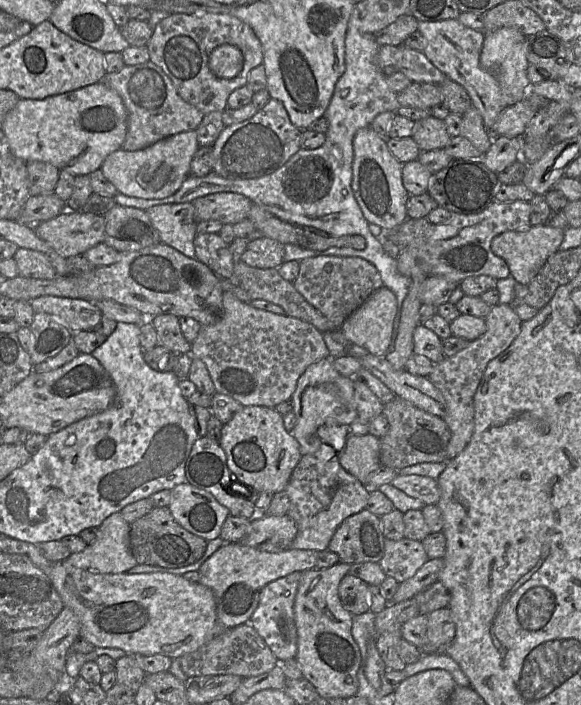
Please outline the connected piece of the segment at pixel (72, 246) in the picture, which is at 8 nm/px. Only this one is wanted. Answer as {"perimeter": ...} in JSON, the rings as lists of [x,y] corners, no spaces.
{"perimeter":[[[66,210],[34,227],[37,236],[65,258],[82,255],[104,242],[105,219],[102,215]]]}

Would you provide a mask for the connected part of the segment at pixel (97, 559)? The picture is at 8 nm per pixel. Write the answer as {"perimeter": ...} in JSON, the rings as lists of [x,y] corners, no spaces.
{"perimeter":[[[120,512],[111,514],[98,527],[92,543],[62,562],[96,573],[126,573],[138,564],[131,552],[130,524]]]}

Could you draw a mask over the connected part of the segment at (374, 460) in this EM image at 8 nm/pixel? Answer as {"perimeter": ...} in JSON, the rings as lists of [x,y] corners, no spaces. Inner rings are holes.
{"perimeter":[[[369,433],[346,435],[339,463],[362,484],[367,485],[369,478],[381,466],[380,438]]]}

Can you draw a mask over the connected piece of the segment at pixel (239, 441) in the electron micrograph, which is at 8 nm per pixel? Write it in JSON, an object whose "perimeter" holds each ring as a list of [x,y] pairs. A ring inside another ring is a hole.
{"perimeter":[[[243,407],[223,424],[218,443],[225,452],[234,483],[241,484],[238,486],[244,497],[249,497],[251,491],[276,493],[285,490],[302,456],[298,441],[284,428],[283,415],[273,407]]]}

